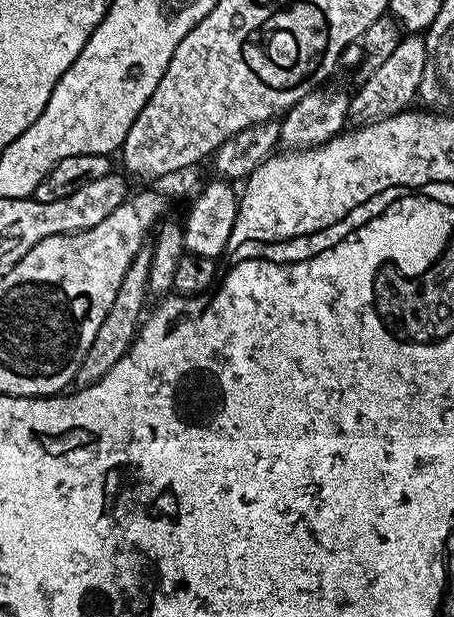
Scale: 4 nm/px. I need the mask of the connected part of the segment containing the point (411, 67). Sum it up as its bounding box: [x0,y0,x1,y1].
[349,35,426,127]

